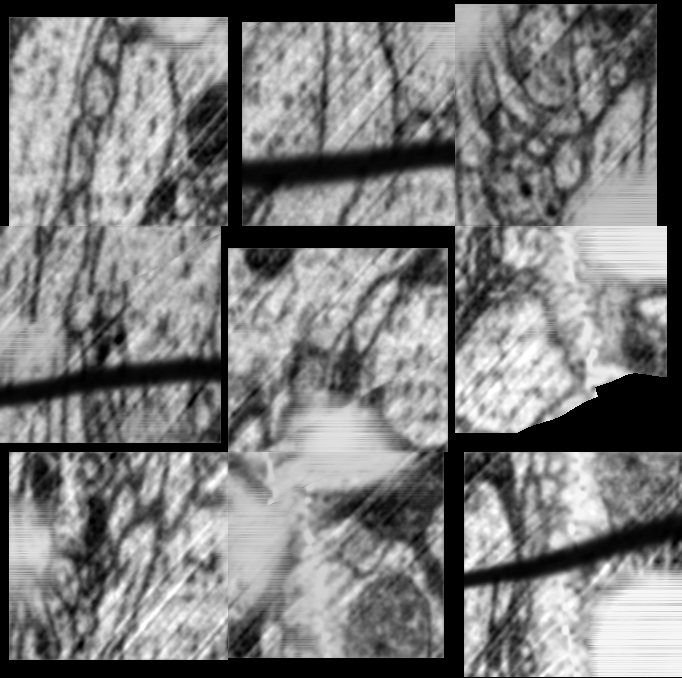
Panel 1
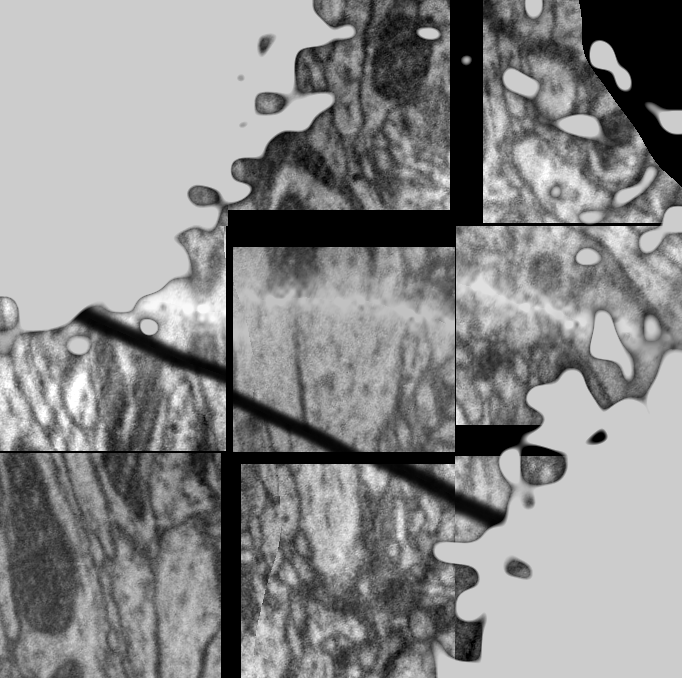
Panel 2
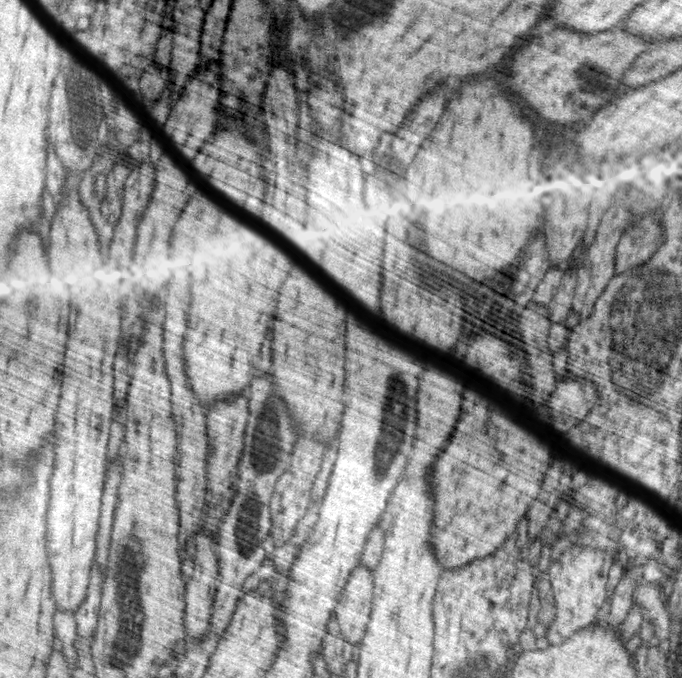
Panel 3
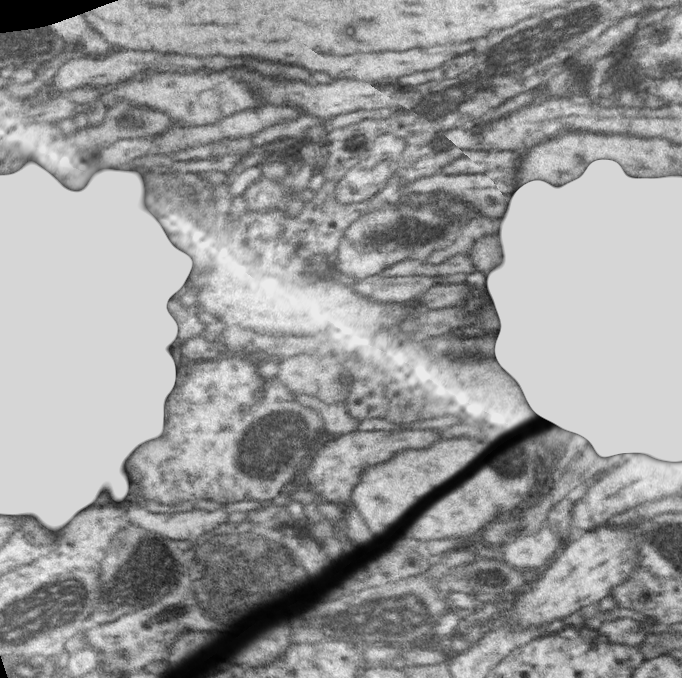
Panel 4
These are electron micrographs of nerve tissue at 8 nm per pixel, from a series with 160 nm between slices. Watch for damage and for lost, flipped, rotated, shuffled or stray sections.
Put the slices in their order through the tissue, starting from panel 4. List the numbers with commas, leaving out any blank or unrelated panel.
4, 2, 3, 1

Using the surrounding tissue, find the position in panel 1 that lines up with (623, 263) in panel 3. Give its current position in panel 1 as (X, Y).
(364, 569)

